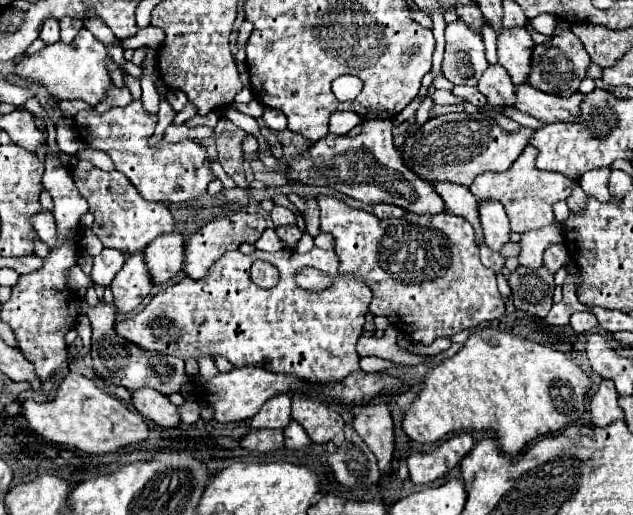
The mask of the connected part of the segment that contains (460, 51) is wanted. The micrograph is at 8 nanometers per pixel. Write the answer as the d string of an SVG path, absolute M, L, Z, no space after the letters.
M454 21L446 27L446 51L442 73L454 85L476 85L486 71L482 37L470 31L464 21Z

